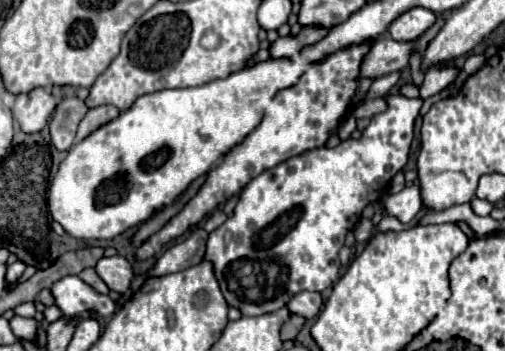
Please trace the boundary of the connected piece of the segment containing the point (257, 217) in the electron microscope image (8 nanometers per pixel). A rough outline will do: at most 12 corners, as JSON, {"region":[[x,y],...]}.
{"region":[[422,99],[254,177],[204,261],[242,315],[338,279]]}

